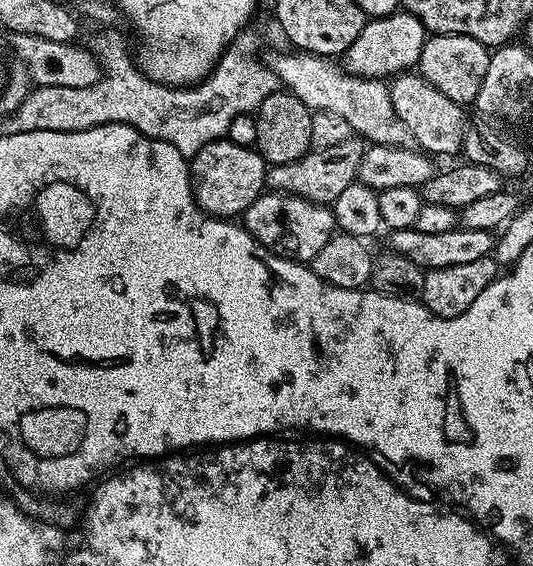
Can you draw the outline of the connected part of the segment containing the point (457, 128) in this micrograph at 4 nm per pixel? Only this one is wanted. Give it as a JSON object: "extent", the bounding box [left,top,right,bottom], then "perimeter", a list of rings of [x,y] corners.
{"extent":[388,70,468,157],"perimeter":[[[414,70],[393,77],[389,81],[388,91],[392,98],[392,110],[396,110],[396,118],[408,126],[411,141],[421,151],[435,157],[461,153],[462,137],[466,135],[468,127],[466,116],[462,113],[465,112],[463,105],[452,102],[448,94],[440,94],[436,86],[432,86]]]}

